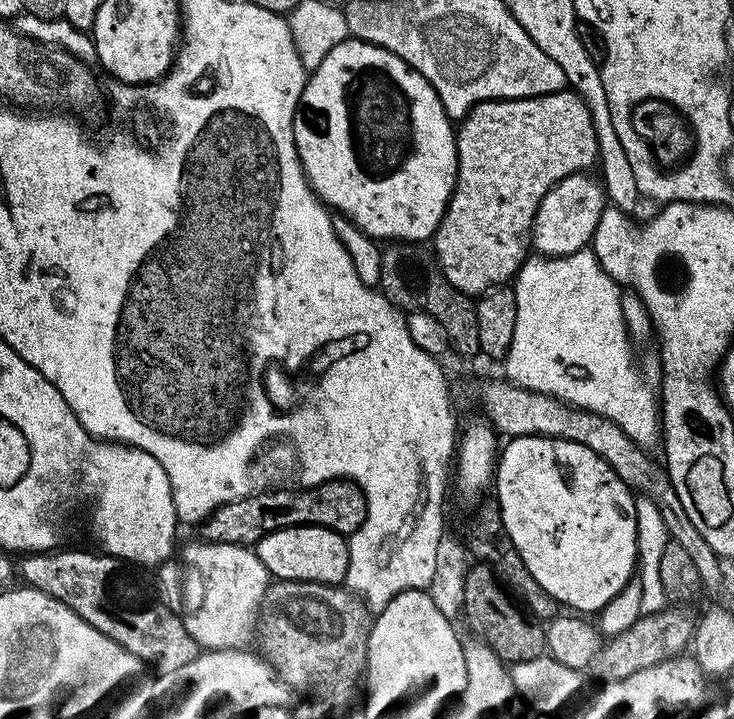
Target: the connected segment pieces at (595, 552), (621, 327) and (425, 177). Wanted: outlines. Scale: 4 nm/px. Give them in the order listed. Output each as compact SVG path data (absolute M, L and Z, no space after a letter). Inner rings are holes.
M518 436L509 439L505 444L508 445L505 448L503 445L494 473L494 492L496 488L494 500L500 506L500 522L503 535L514 546L514 550L518 550L524 568L530 570L534 582L538 582L538 586L542 586L542 590L546 590L546 594L550 594L550 598L554 598L557 605L564 607L565 604L568 607L565 609L576 614L599 614L610 602L610 598L614 598L614 594L618 594L622 590L622 586L626 586L626 582L634 579L634 573L638 568L636 558L637 497L633 495L628 485L622 482L622 478L618 478L615 470L602 457L594 454L594 450L574 443L573 440L557 440L555 436Z
M583 250L572 253L569 256L553 256L551 258L528 258L520 265L520 271L514 277L516 290L516 301L518 302L518 326L514 326L514 342L510 342L508 355L502 361L504 367L503 375L511 383L517 384L519 388L525 388L531 392L541 392L552 396L555 400L561 400L574 408L580 408L584 412L593 412L603 416L605 420L614 422L637 444L639 448L652 450L652 447L659 445L662 440L662 413L658 407L658 392L640 377L636 364L632 361L632 344L628 341L628 324L624 321L624 308L620 305L620 292L615 280L611 280L602 270L598 258L591 250Z
M355 38L346 39L338 46L334 46L334 50L326 54L322 66L315 68L304 81L300 105L297 106L294 114L294 146L298 150L304 176L312 185L313 192L329 209L335 210L347 220L352 220L373 240L377 242L428 242L435 237L436 228L442 222L456 185L456 167L458 166L456 128L453 120L446 114L434 86L430 86L430 82L426 82L426 78L422 78L418 70L414 70L390 50Z

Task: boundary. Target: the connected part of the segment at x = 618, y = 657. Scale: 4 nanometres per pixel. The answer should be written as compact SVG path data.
M665 606L655 614L641 614L638 622L620 636L609 636L601 643L598 654L588 663L587 671L597 676L597 681L607 682L630 678L646 666L679 656L691 645L696 630L697 617L691 616L684 606Z

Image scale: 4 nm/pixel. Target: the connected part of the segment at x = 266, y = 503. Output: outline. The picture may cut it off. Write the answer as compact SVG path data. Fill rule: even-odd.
M328 480L325 484L318 484L314 488L295 490L296 492L272 492L261 490L250 496L243 496L241 500L231 500L208 513L208 519L203 521L203 539L209 544L243 544L255 546L262 537L280 528L298 528L306 524L313 524L326 530L334 530L339 536L348 538L357 532L366 518L366 498L364 491L350 480Z

